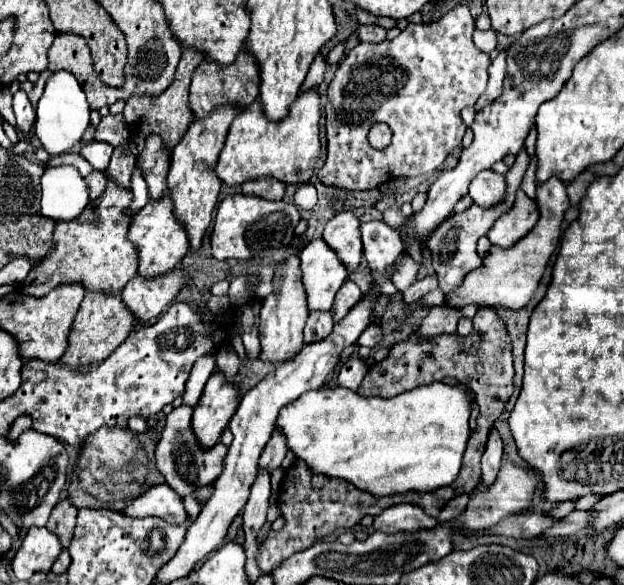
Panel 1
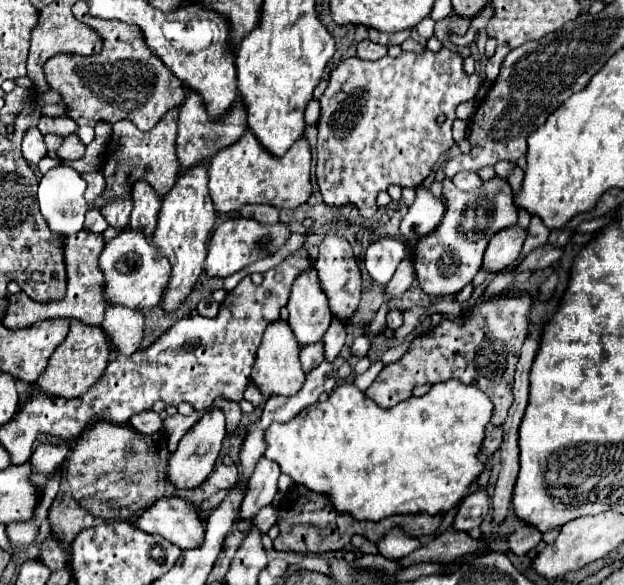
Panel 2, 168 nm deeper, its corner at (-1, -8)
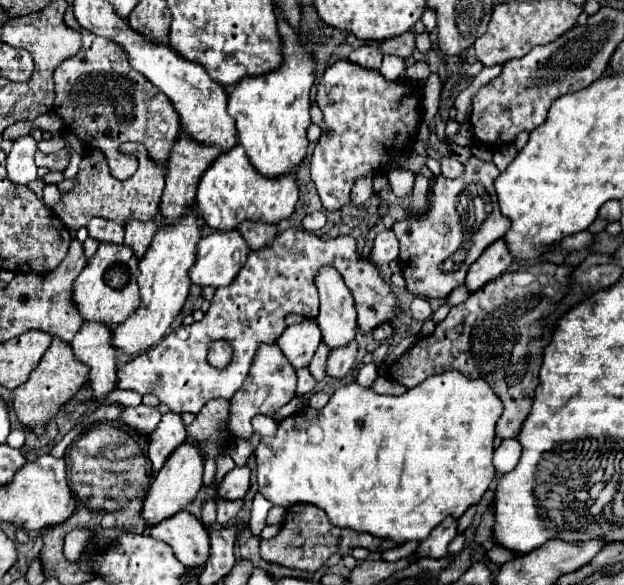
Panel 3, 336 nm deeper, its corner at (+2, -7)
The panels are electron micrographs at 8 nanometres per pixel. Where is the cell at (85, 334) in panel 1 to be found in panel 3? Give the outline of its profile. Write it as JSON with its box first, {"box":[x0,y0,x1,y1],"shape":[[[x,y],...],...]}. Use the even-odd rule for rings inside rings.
{"box":[13,338,87,432],"shape":[[[53,338],[51,346],[47,348],[45,356],[41,358],[39,366],[31,372],[29,380],[13,390],[13,408],[17,418],[35,432],[43,432],[43,426],[59,412],[59,408],[69,402],[83,386],[87,384],[87,366],[79,362],[71,350],[69,342],[61,338]]]}

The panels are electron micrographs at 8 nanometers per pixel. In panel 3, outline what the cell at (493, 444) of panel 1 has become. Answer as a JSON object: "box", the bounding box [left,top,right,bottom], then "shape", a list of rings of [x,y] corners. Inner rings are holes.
{"box":[417,518,457,558],"shape":[[[447,518],[443,520],[417,548],[417,556],[435,556],[441,558],[447,554],[449,542],[457,536],[457,520]]]}

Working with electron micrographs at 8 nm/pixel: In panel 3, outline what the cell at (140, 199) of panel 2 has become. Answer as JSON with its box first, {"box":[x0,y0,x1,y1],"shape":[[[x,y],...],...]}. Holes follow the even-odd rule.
{"box":[125,222,157,258],"shape":[[[129,222],[125,226],[125,244],[133,248],[133,252],[137,254],[137,258],[143,258],[145,250],[151,244],[153,234],[157,232],[157,222]]]}

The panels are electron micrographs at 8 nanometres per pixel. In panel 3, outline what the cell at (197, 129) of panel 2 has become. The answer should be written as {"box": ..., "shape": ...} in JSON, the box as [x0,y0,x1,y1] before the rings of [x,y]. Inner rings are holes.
{"box":[161,130,221,222],"shape":[[[185,130],[179,132],[179,138],[175,140],[171,148],[171,158],[167,162],[167,174],[165,174],[165,190],[161,196],[161,216],[165,222],[175,222],[185,214],[185,208],[191,206],[195,200],[197,184],[201,174],[211,166],[211,162],[221,154],[219,146],[205,146],[201,142],[195,142]]]}

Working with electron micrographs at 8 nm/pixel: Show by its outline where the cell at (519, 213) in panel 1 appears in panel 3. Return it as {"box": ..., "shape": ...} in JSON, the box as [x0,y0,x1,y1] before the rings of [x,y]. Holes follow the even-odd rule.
{"box":[465,238,513,292],"shape":[[[501,238],[499,242],[493,242],[479,258],[477,262],[469,268],[465,284],[471,292],[479,290],[481,286],[485,286],[487,282],[499,278],[501,274],[505,274],[513,264],[513,256],[507,250],[507,242]]]}

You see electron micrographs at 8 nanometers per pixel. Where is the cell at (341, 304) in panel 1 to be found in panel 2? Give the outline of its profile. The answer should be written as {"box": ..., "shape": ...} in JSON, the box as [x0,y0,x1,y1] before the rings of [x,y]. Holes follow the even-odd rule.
{"box":[322,319,346,363],"shape":[[[334,319],[330,323],[326,335],[322,337],[322,343],[324,343],[324,359],[332,363],[336,359],[336,355],[340,353],[344,341],[346,341],[346,325],[344,323],[338,323]]]}

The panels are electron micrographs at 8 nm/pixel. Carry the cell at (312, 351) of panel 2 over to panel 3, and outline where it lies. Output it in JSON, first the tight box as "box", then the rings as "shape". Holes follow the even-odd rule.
{"box":[297,368,315,396],"shape":[[[303,368],[303,370],[297,370],[297,378],[299,378],[299,382],[297,382],[297,396],[307,396],[311,390],[313,390],[313,386],[315,386],[315,378],[311,378],[311,372],[309,372],[309,368]]]}

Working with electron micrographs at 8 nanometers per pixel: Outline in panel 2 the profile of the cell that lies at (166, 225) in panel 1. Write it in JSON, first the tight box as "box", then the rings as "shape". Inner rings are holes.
{"box":[100,231,170,309],"shape":[[[122,231],[118,237],[106,243],[102,255],[100,255],[100,271],[104,273],[104,299],[108,305],[122,305],[128,309],[154,309],[160,299],[162,291],[166,287],[166,279],[170,279],[170,263],[166,259],[156,259],[156,251],[150,245],[150,239],[142,235],[142,231]]]}

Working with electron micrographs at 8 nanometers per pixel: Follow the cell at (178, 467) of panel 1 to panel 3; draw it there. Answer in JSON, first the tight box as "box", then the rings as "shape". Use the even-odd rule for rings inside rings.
{"box":[217,466,249,500],"shape":[[[235,466],[231,472],[227,472],[217,486],[217,496],[225,500],[237,500],[243,498],[249,488],[249,468],[247,466]]]}

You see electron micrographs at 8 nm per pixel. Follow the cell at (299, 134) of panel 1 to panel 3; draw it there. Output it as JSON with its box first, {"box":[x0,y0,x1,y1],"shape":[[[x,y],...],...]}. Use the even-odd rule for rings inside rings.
{"box":[197,144,299,230],"shape":[[[241,144],[233,146],[227,154],[223,152],[213,166],[209,166],[197,188],[197,206],[205,224],[217,230],[233,230],[243,220],[261,220],[261,222],[279,222],[289,218],[299,202],[299,184],[295,174],[283,174],[267,178],[255,170],[251,160],[245,154]]]}

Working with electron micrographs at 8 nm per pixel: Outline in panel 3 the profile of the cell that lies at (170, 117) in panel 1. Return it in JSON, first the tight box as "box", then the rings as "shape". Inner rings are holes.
{"box":[55,142,165,230],"shape":[[[123,142],[119,146],[119,152],[133,154],[139,160],[139,168],[129,180],[117,180],[111,174],[103,150],[87,152],[83,156],[83,160],[79,164],[79,172],[77,172],[77,188],[69,190],[63,198],[63,204],[55,208],[55,214],[61,218],[61,222],[67,228],[77,230],[81,226],[87,226],[87,222],[93,216],[101,216],[107,220],[127,224],[133,218],[135,220],[151,220],[157,214],[163,186],[165,186],[165,170],[161,166],[155,166],[155,162],[151,162],[151,158],[147,158],[147,148],[137,142]]]}

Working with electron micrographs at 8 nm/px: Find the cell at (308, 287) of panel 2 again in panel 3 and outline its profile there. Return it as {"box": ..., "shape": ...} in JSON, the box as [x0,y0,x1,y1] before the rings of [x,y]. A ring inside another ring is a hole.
{"box":[277,318,321,368],"shape":[[[305,318],[299,324],[287,326],[281,338],[277,340],[277,346],[283,350],[285,358],[295,368],[303,368],[309,366],[319,342],[321,342],[321,332],[315,318]]]}

